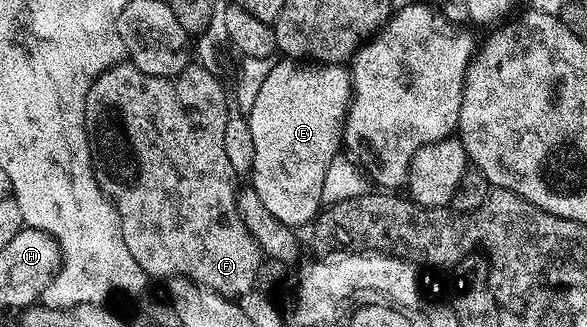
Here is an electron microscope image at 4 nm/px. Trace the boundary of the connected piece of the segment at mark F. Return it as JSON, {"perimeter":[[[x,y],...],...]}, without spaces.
{"perimeter":[[[129,62],[120,64],[111,64],[106,72],[99,72],[96,82],[92,82],[92,86],[88,90],[88,98],[86,99],[86,132],[90,136],[90,155],[94,165],[94,177],[98,179],[98,184],[102,187],[102,191],[114,201],[118,217],[122,223],[122,237],[124,238],[124,246],[128,246],[128,254],[132,254],[132,258],[136,258],[136,262],[140,267],[146,271],[147,277],[154,278],[154,276],[166,276],[165,278],[173,278],[176,276],[185,276],[196,283],[201,284],[203,288],[210,288],[216,294],[227,298],[241,298],[244,294],[255,291],[256,284],[254,279],[258,276],[258,267],[261,266],[262,260],[264,261],[263,249],[258,247],[258,241],[255,240],[254,235],[248,230],[248,226],[242,221],[242,214],[238,209],[238,193],[240,191],[239,173],[232,170],[232,162],[228,162],[228,153],[224,150],[224,126],[228,126],[228,118],[231,116],[231,109],[226,109],[226,92],[222,89],[220,81],[214,77],[215,73],[209,68],[202,67],[201,63],[191,62],[187,64],[183,72],[177,72],[174,76],[153,76],[152,74],[144,74],[136,65]]]}

